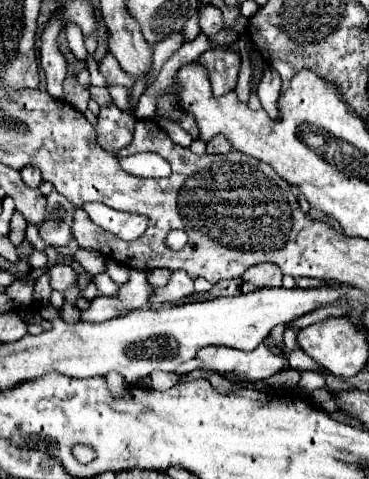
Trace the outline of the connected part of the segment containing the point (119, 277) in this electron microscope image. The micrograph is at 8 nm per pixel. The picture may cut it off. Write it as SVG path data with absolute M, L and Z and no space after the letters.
M106 261L106 273L108 273L118 285L122 285L122 283L128 281L128 269L124 269L124 265L120 265L120 263L116 263L116 261Z

